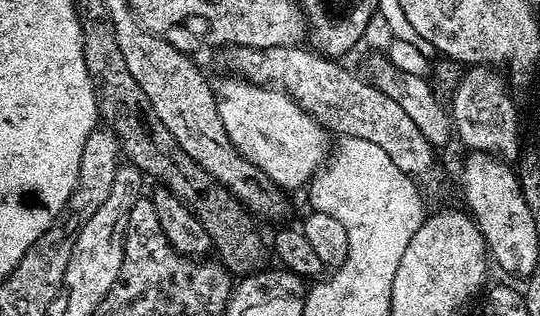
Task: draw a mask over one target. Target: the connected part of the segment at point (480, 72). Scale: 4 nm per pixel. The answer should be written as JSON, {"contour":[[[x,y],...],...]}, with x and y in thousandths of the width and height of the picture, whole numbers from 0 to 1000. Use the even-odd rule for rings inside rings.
{"contour":[[[876,203],[863,222],[839,278],[837,408],[870,478],[937,494],[957,462],[957,335],[943,301],[944,263],[926,218],[906,203]]]}

